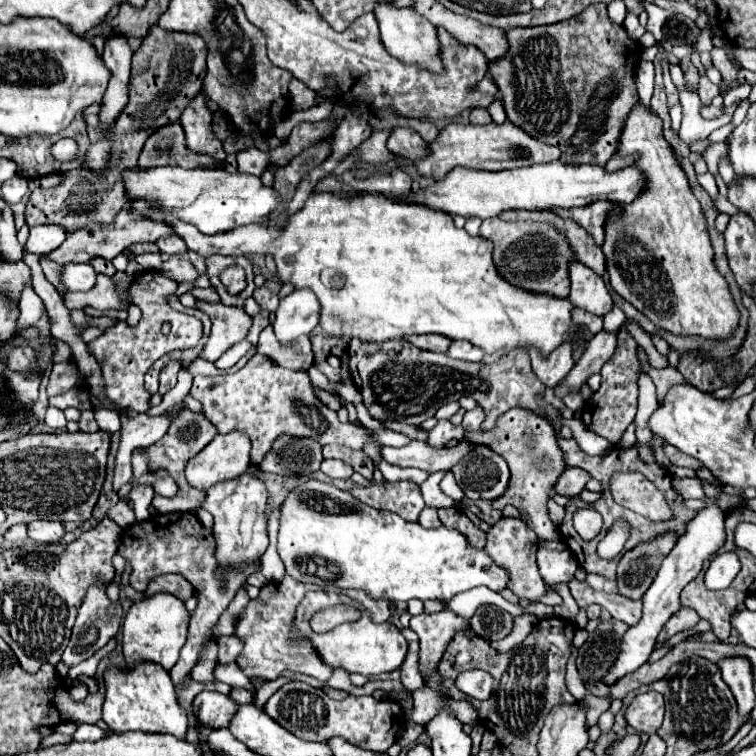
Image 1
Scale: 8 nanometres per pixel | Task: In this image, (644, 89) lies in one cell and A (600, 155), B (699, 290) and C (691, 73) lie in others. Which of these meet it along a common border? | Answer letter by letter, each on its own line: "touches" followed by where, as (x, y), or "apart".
A: touches (634, 80)
B: touches (644, 104)
C: apart

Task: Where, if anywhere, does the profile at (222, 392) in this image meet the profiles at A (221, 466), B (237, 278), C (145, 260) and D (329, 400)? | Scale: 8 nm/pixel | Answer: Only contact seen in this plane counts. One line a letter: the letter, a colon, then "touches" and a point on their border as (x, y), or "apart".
A: touches (245, 436)
B: apart
C: apart
D: touches (320, 400)

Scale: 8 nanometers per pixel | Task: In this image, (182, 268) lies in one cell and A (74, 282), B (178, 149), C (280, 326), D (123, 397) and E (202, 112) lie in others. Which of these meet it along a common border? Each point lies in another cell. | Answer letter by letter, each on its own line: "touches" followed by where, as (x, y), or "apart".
A: apart
B: apart
C: apart
D: touches (168, 276)
E: apart

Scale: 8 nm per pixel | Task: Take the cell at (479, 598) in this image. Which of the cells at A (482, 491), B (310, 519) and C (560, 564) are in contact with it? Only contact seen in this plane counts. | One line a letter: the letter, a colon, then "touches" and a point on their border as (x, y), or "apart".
A: apart
B: touches (473, 587)
C: apart

